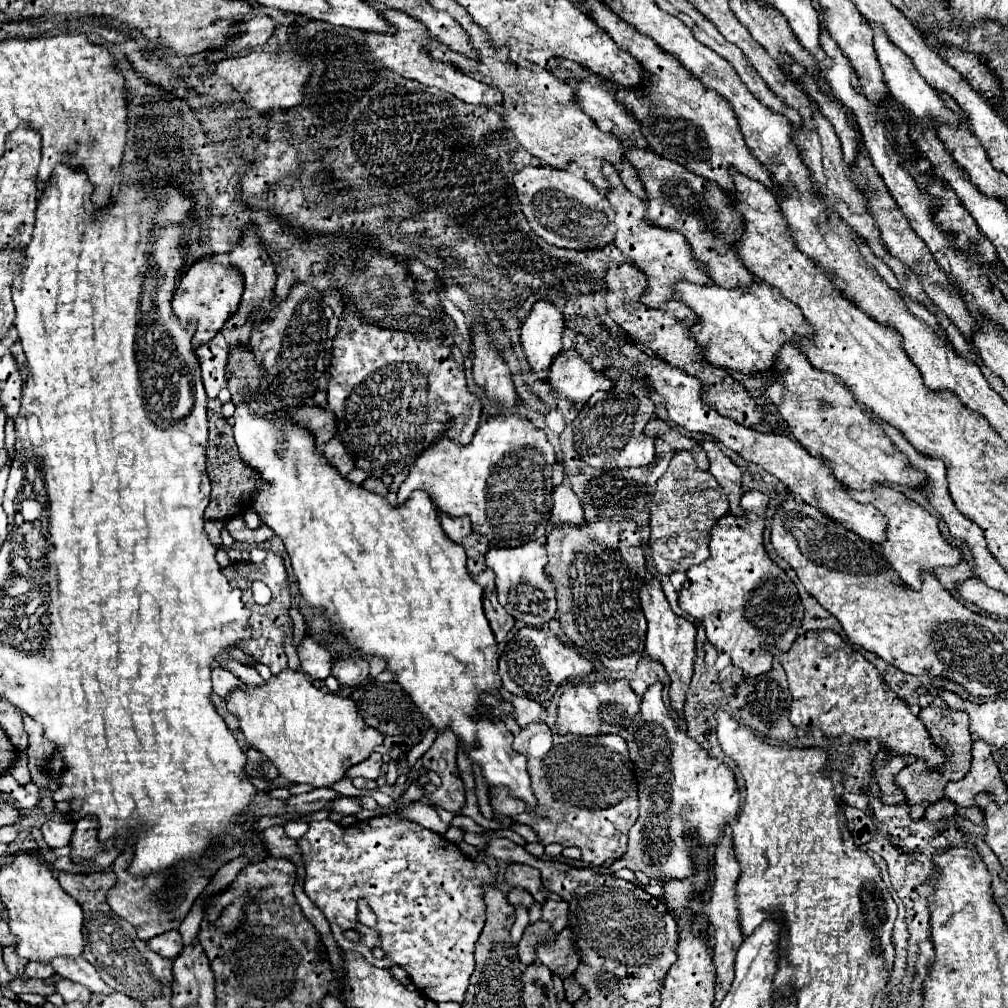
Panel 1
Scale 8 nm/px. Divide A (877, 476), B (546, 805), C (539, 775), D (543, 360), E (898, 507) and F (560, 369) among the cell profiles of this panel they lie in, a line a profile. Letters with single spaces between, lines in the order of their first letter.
A
B C
D
E
F

